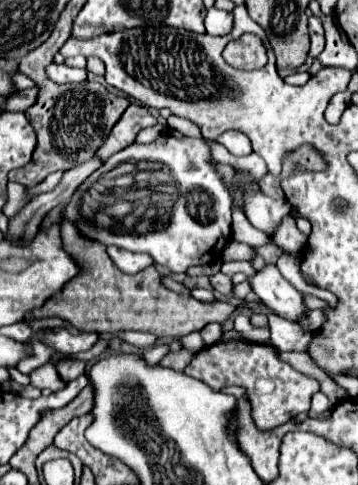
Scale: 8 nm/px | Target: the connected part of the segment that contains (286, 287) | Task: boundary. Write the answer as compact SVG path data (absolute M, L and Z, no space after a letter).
M277 264L263 266L259 272L255 272L255 276L249 278L249 284L253 292L281 318L297 322L307 310L301 294L281 276Z

